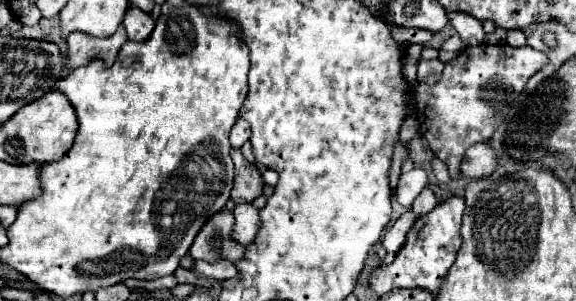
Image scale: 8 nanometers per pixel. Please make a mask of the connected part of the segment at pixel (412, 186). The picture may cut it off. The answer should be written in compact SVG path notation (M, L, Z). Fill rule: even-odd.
M413 168L411 172L401 174L399 178L399 186L395 192L395 198L399 204L403 204L405 208L409 208L413 204L413 200L421 194L421 190L427 186L427 172L423 168Z

